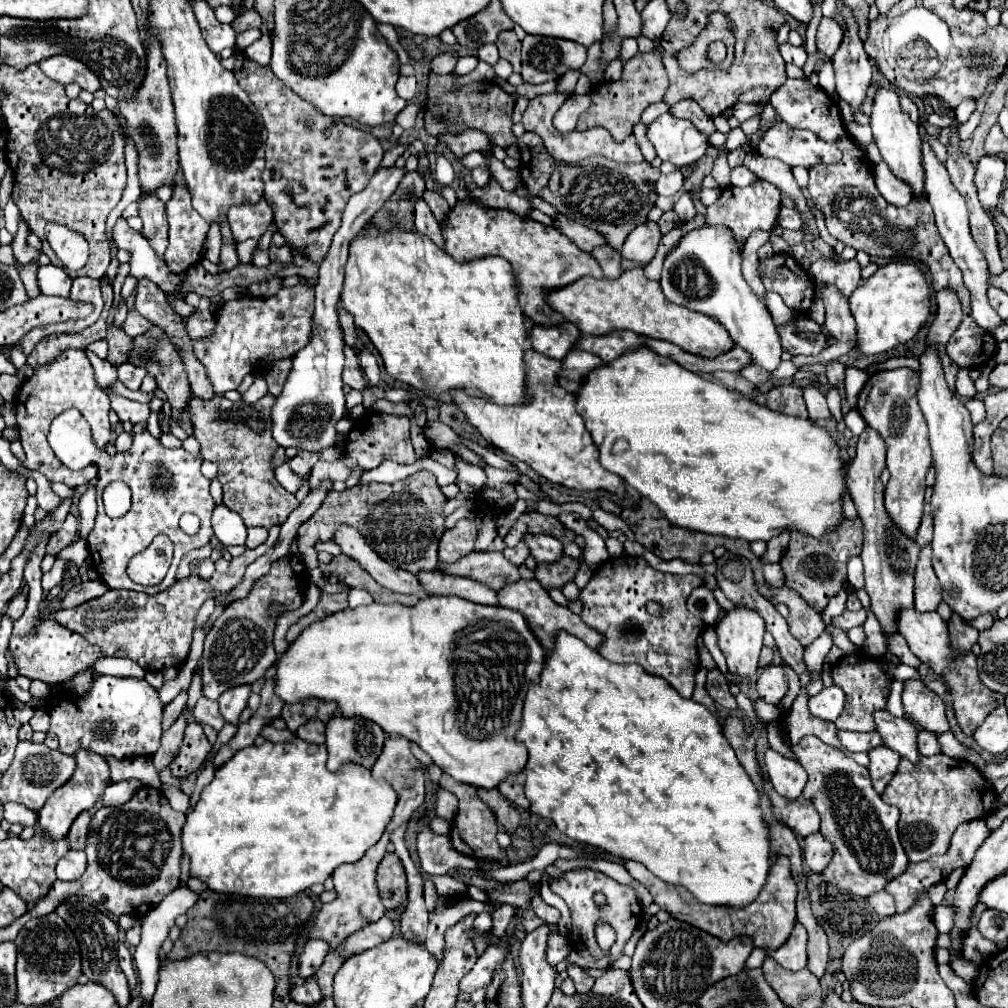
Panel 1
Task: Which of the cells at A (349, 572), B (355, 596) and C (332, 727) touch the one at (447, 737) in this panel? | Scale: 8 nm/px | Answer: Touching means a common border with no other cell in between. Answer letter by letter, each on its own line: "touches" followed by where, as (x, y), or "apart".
A: touches (397, 602)
B: touches (360, 606)
C: touches (366, 719)

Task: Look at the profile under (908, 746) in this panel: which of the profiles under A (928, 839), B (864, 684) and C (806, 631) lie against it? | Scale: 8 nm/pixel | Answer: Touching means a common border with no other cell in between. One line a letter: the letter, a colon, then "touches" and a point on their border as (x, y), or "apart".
A: touches (910, 760)
B: touches (873, 717)
C: apart

